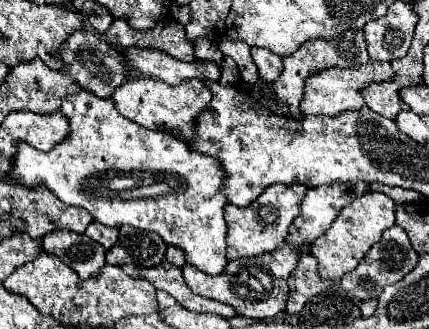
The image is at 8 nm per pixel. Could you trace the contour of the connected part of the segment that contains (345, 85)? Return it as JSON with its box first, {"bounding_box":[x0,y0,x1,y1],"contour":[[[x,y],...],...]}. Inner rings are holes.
{"bounding_box":[301,61,395,115],"contour":[[[367,61],[361,67],[353,67],[353,69],[325,69],[321,73],[315,73],[311,77],[307,77],[305,81],[305,95],[301,101],[301,111],[305,115],[339,115],[343,111],[357,111],[365,105],[361,91],[371,85],[371,83],[385,83],[391,81],[395,77],[391,63],[387,61]]]}

